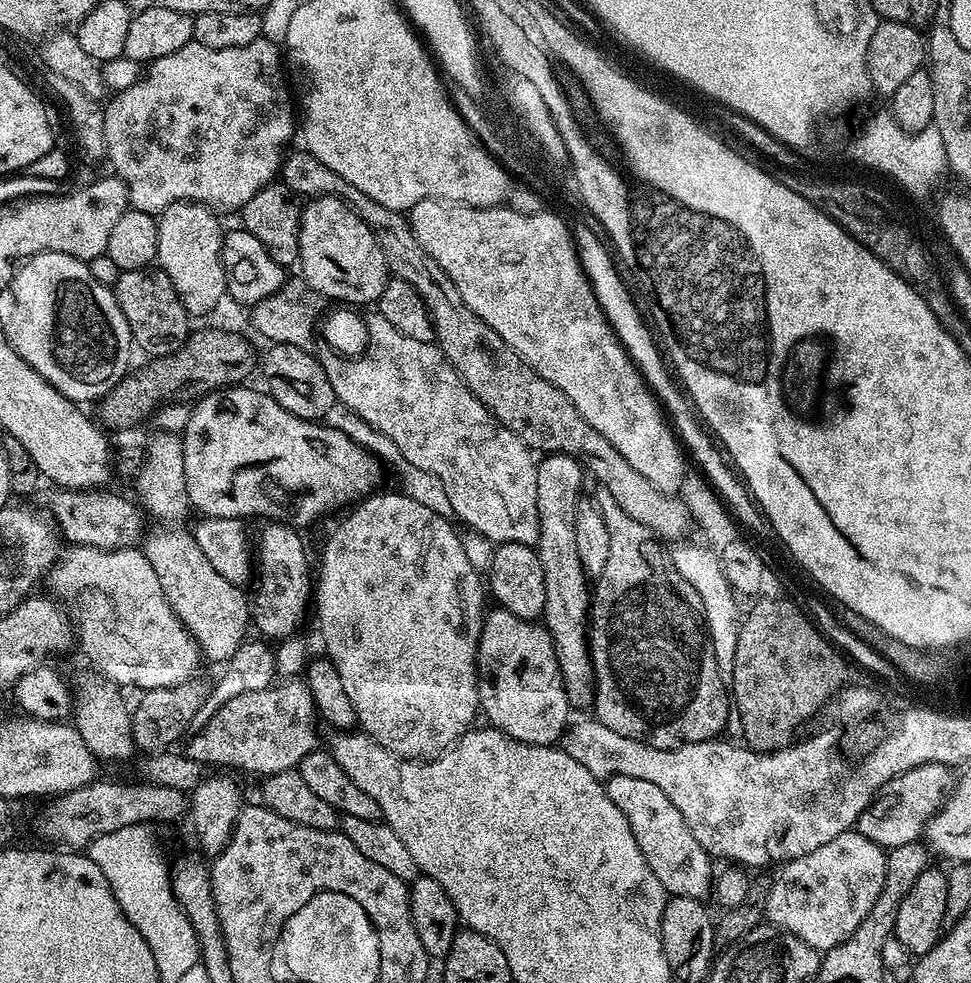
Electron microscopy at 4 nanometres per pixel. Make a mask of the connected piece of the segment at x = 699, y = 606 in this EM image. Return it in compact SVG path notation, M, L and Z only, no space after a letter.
M608 512L605 520L609 531L610 550L606 560L605 570L594 584L594 595L590 600L590 655L592 658L592 673L596 676L596 694L594 697L594 716L602 722L602 726L610 726L614 734L622 734L622 738L634 738L638 742L646 742L655 748L677 748L683 744L693 744L703 740L714 740L728 724L730 716L730 692L726 687L726 676L720 673L721 661L715 654L712 639L708 635L708 625L705 623L702 598L672 564L672 557L666 551L665 545L659 539L653 538L654 533L646 526L634 522L630 514L624 515L624 524L628 528L616 528L616 520L612 516L620 516L620 512Z

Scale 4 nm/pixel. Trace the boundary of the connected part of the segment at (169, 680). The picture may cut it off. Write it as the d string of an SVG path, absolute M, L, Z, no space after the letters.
M92 545L69 547L46 573L47 591L62 605L74 629L74 640L93 664L95 671L106 680L119 684L121 689L161 688L178 686L193 679L202 663L202 655L194 637L175 616L170 602L162 592L154 569L139 547L100 549Z

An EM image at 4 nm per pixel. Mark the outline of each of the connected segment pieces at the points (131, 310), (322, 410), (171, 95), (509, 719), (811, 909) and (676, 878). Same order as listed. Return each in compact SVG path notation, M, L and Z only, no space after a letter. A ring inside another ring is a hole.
M159 266L121 272L116 287L116 301L130 326L133 345L149 357L169 356L188 341L190 317L174 290L174 282L166 278Z
M274 344L267 349L269 352L262 356L262 372L264 368L264 380L266 391L269 396L273 396L276 401L286 410L290 410L290 414L294 414L303 420L323 421L328 415L328 411L337 404L336 395L334 394L334 386L330 386L330 378L326 378L326 370L322 370L320 361L309 349L299 348L298 346L290 346L289 344Z
M263 38L250 42L250 46L233 46L231 50L210 50L210 46L202 46L192 39L186 46L182 46L182 50L174 50L174 54L166 54L166 58L152 61L143 69L138 83L115 93L111 99L103 105L108 147L106 160L107 163L112 163L111 171L127 186L128 203L138 212L159 214L176 200L189 200L206 206L217 214L239 213L240 209L246 206L246 202L250 202L250 198L258 194L258 190L262 190L277 179L280 166L284 163L286 149L289 147L287 144L291 142L292 135L297 135L298 132L298 120L294 115L294 100L290 95L289 81L286 79L286 64L282 59L281 45Z
M496 606L485 615L476 651L480 712L489 725L527 744L555 745L569 723L570 705L552 636L543 623L523 620Z
M855 830L838 834L826 846L818 846L818 850L810 850L810 854L802 854L802 858L794 858L781 867L784 869L768 890L764 907L767 923L785 928L817 952L826 953L846 942L862 926L862 918L870 914L870 906L882 894L887 865L885 849L870 842L870 838L862 838Z
M627 774L607 777L606 787L610 802L626 814L626 822L630 822L630 830L634 834L634 842L638 842L638 850L642 850L642 858L646 858L646 866L654 870L654 878L662 882L665 893L669 897L685 896L695 900L704 900L713 891L714 871L713 857L706 849L698 846L698 838L686 826L682 814L678 814L678 806L658 790L654 782L646 782L646 778L630 778Z

